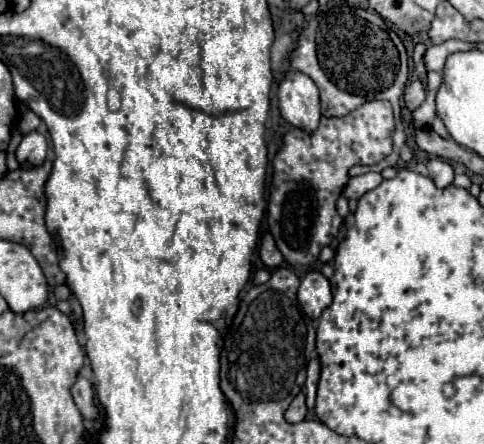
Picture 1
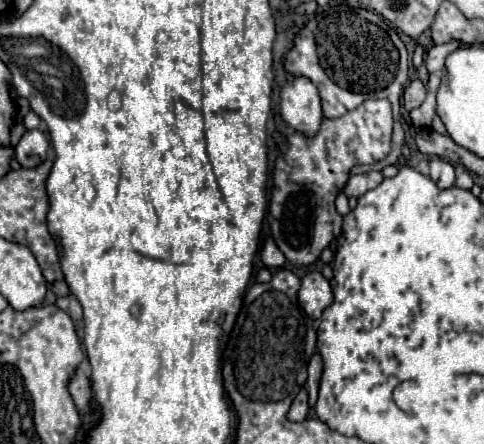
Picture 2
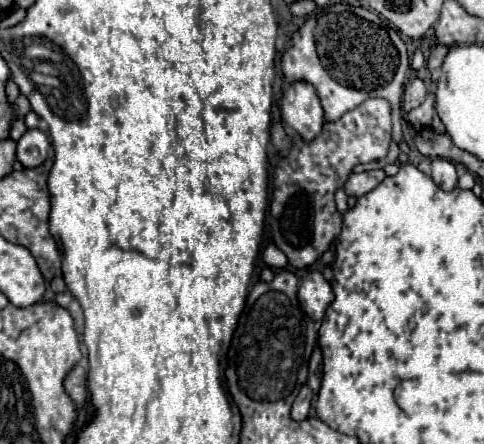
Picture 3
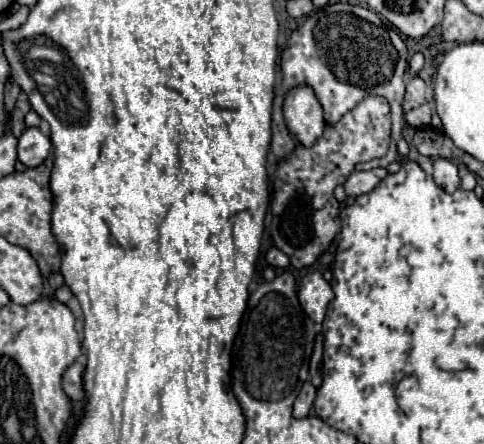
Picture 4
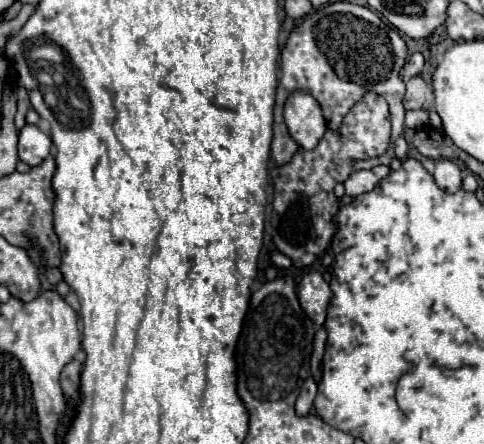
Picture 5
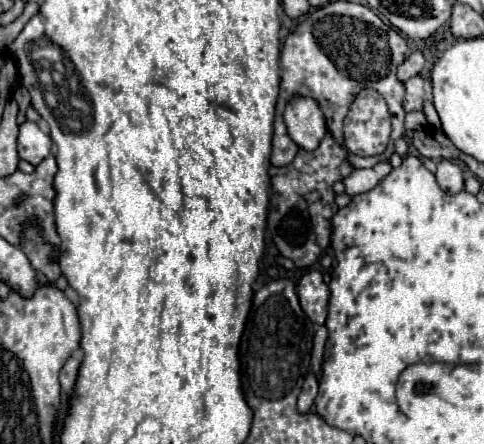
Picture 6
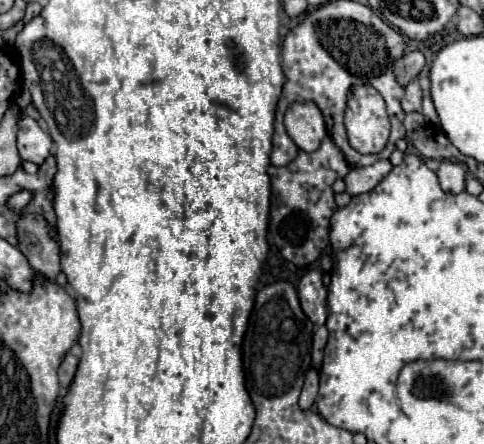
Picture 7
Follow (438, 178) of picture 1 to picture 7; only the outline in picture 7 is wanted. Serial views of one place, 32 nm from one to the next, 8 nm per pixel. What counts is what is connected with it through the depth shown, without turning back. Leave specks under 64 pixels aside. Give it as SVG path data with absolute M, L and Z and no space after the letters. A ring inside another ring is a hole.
M444 160L438 168L438 180L440 180L440 186L444 192L450 192L450 194L460 194L464 188L466 188L466 172L460 164L456 162L450 162L450 160Z

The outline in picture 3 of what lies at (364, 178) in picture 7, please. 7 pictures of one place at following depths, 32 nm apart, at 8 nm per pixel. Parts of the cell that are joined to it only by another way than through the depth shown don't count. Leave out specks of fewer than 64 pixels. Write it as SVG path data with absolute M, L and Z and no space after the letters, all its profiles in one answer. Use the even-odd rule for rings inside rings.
M370 170L360 174L350 174L350 178L344 184L344 192L348 196L362 196L368 194L372 188L376 188L386 178L384 170Z

